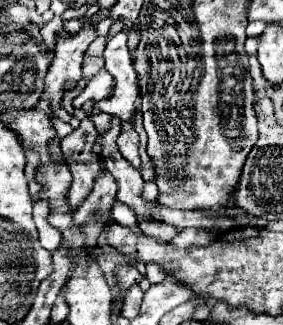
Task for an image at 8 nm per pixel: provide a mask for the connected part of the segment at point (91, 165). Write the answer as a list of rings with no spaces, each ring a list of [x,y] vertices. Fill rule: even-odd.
[[[83,118],[79,128],[61,138],[61,152],[67,158],[69,170],[73,174],[73,182],[67,194],[71,208],[77,208],[85,196],[93,188],[95,176],[101,172],[99,154],[93,152],[93,144],[97,142],[95,124],[89,118]]]

